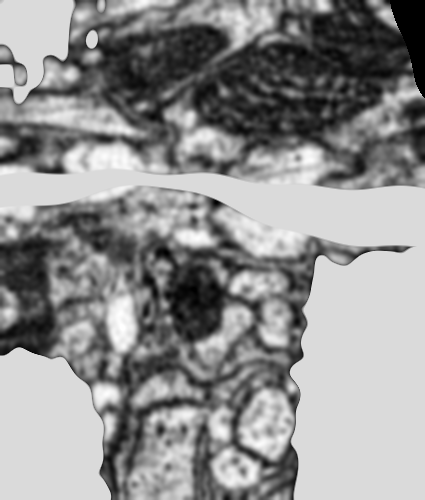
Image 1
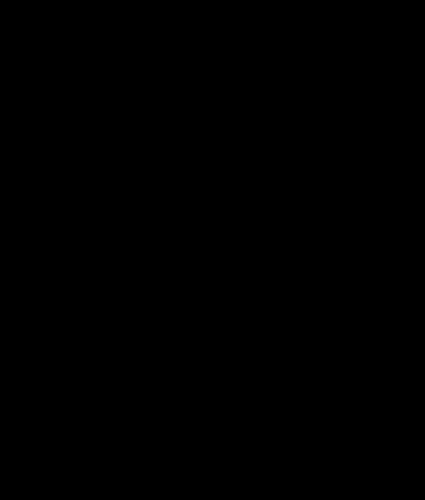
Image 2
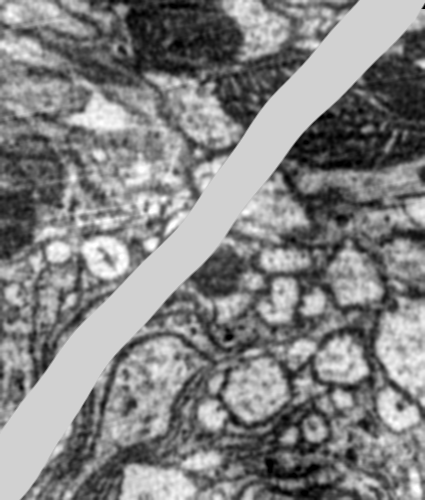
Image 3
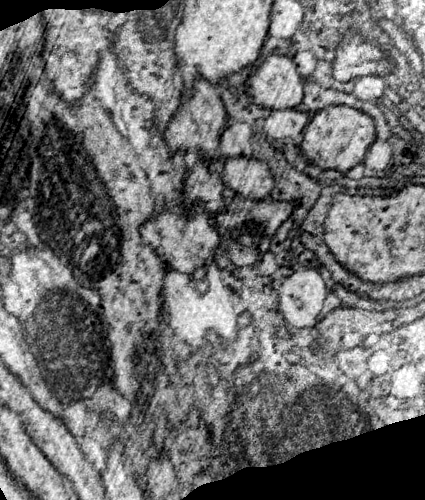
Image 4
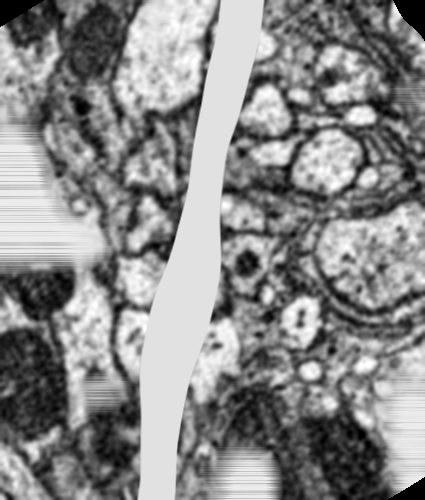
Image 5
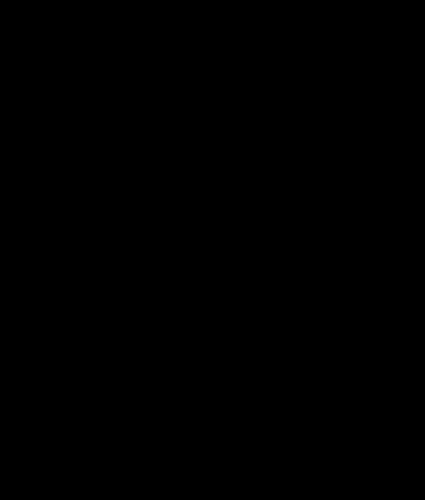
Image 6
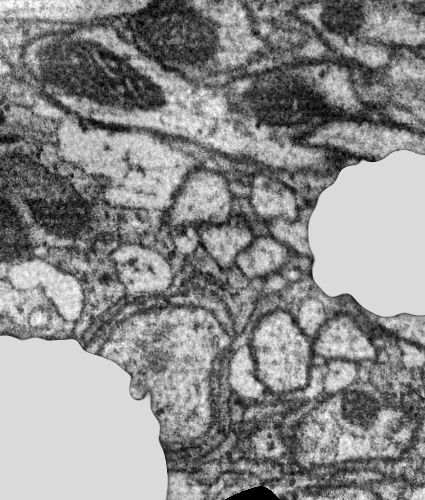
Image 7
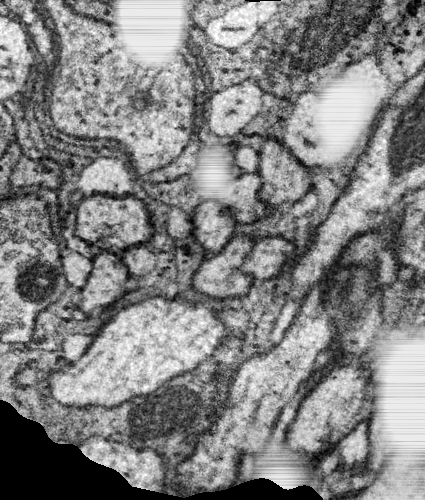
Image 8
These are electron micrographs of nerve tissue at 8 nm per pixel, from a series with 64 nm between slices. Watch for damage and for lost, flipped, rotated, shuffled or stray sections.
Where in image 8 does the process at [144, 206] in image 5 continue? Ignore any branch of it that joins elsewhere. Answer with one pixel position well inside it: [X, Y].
[266, 259]

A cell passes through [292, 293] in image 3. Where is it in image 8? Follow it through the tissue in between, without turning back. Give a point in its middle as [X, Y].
[214, 223]

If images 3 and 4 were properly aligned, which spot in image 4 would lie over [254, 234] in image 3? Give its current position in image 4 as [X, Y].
[202, 220]

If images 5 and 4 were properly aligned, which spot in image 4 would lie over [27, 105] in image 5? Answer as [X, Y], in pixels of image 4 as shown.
[89, 74]

